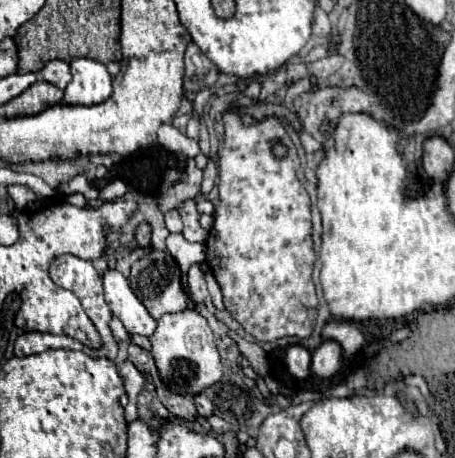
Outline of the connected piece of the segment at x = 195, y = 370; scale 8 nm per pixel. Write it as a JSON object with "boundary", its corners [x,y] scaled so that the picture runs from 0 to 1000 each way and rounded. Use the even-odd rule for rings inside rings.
{"boundary":[[[407,675],[398,683],[367,683],[345,701],[341,727],[332,740],[332,771],[341,779],[354,828],[385,854],[407,867],[442,858],[451,845],[477,836],[490,819],[490,797],[481,784],[473,731],[459,718],[446,688],[433,675]]]}

